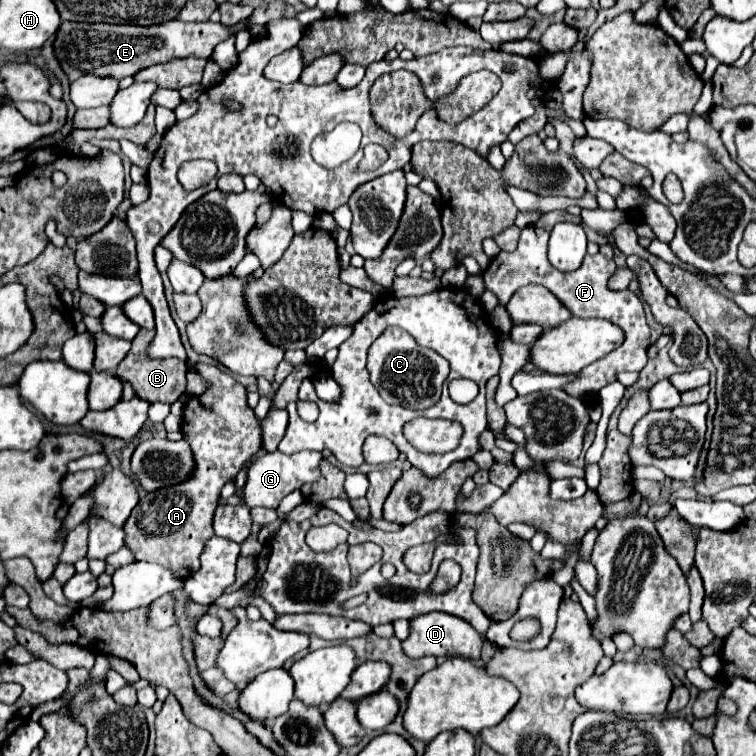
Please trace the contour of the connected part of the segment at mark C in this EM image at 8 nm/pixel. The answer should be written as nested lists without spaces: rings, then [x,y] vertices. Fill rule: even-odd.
[[[388,328],[368,352],[370,382],[388,404],[398,404],[410,410],[426,410],[440,400],[442,384],[448,378],[448,362],[430,348],[422,348],[416,340],[400,330]]]

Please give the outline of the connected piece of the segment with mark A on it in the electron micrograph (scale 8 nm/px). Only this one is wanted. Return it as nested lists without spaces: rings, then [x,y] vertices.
[[[198,364],[198,372],[210,382],[210,390],[204,392],[202,396],[192,396],[188,400],[184,408],[184,426],[182,426],[184,440],[192,446],[192,452],[196,456],[196,476],[192,476],[192,480],[186,480],[184,484],[176,484],[172,488],[162,488],[160,492],[144,494],[124,524],[126,546],[134,552],[136,560],[154,562],[172,568],[176,576],[180,576],[182,580],[192,576],[192,572],[200,568],[200,554],[204,550],[204,544],[214,534],[212,518],[218,506],[218,496],[222,486],[240,472],[240,468],[246,464],[246,460],[252,454],[260,450],[260,422],[256,420],[254,412],[246,404],[246,394],[248,394],[246,388],[240,382],[236,382],[230,374],[218,370],[216,366]]]

